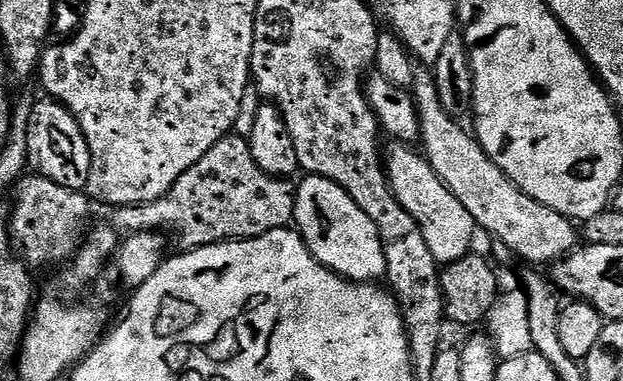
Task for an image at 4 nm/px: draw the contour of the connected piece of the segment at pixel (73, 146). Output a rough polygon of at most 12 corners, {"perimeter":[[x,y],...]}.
{"perimeter":[[37,99],[28,123],[33,173],[88,187],[88,143],[72,111]]}

